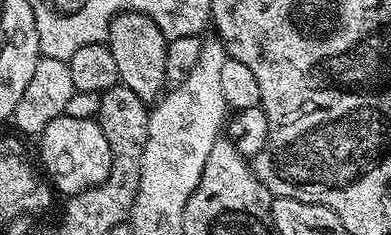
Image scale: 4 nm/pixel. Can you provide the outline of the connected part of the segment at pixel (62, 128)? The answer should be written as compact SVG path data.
M62 114L44 128L38 135L39 154L42 169L46 177L53 183L54 189L63 196L79 196L84 190L100 186L111 171L111 145L105 140L105 132L101 132L95 118L77 119L74 116Z

